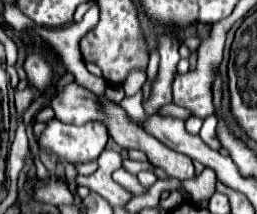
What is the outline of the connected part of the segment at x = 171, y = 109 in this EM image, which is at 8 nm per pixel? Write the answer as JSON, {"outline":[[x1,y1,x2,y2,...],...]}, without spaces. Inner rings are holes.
{"outline":[[173,103,163,106,158,115,161,116,175,116,177,118,187,120,190,117,190,112,184,107,177,106]]}

